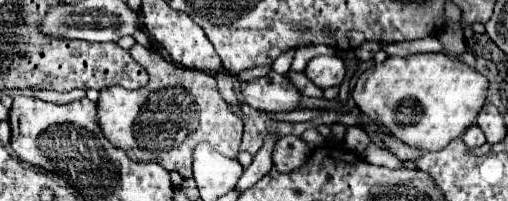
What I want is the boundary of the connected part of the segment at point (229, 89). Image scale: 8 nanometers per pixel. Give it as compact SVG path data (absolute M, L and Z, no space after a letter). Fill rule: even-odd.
M221 67L221 71L215 73L215 79L217 79L217 87L221 91L221 97L229 103L229 107L233 107L233 111L237 111L237 115L241 115L241 103L233 89L233 75Z

